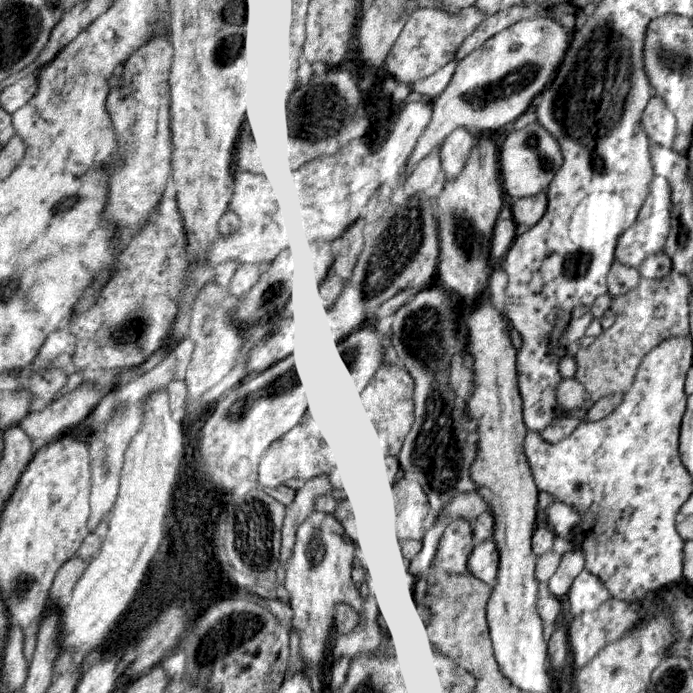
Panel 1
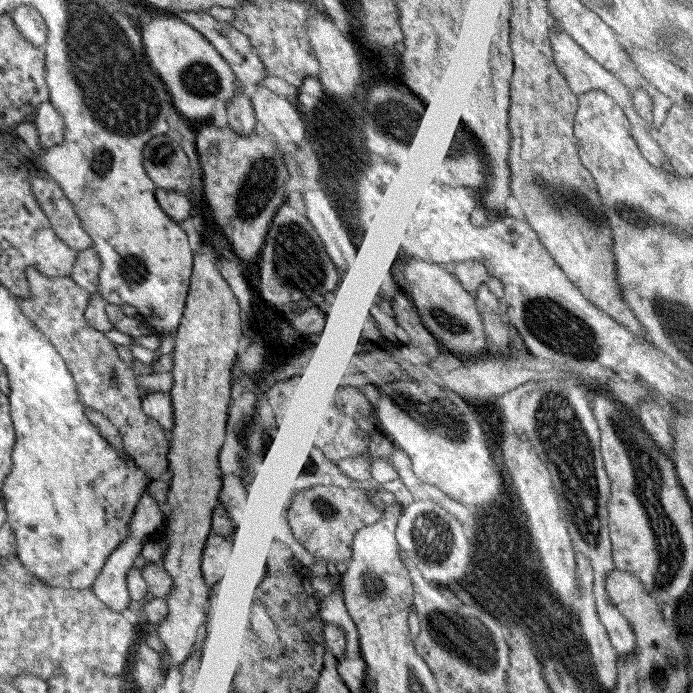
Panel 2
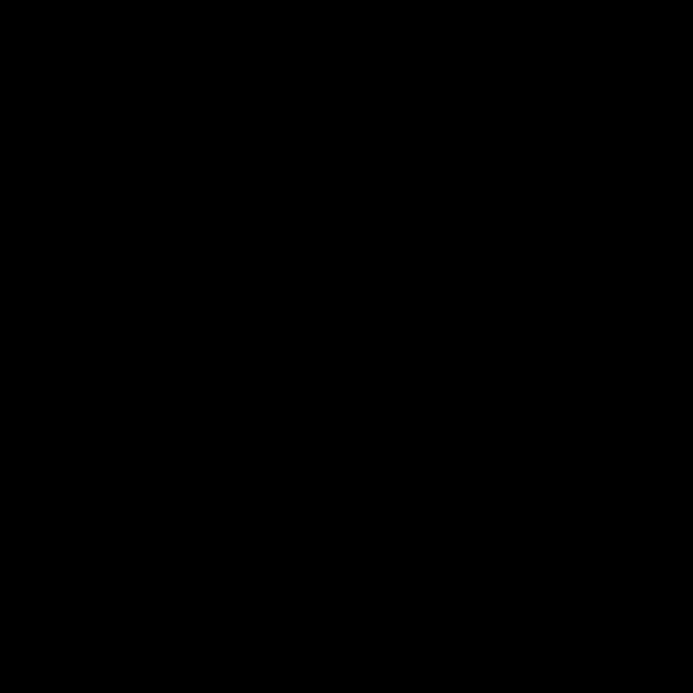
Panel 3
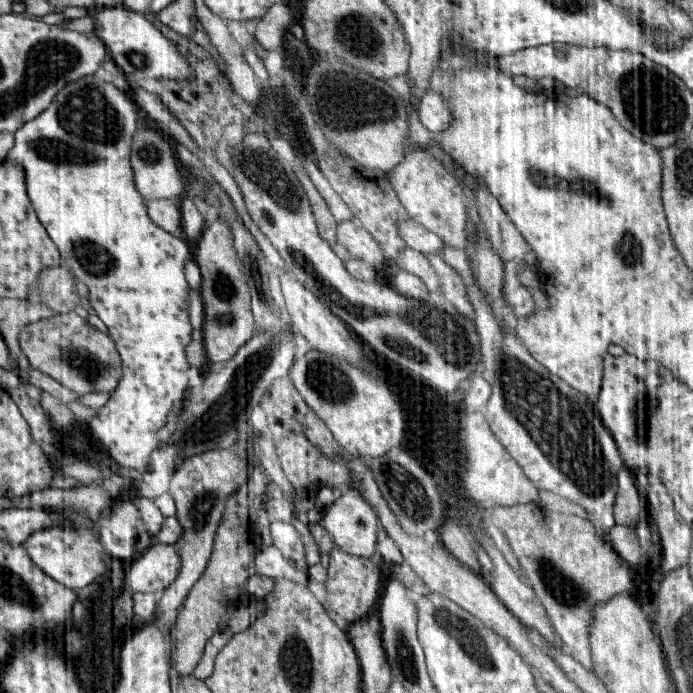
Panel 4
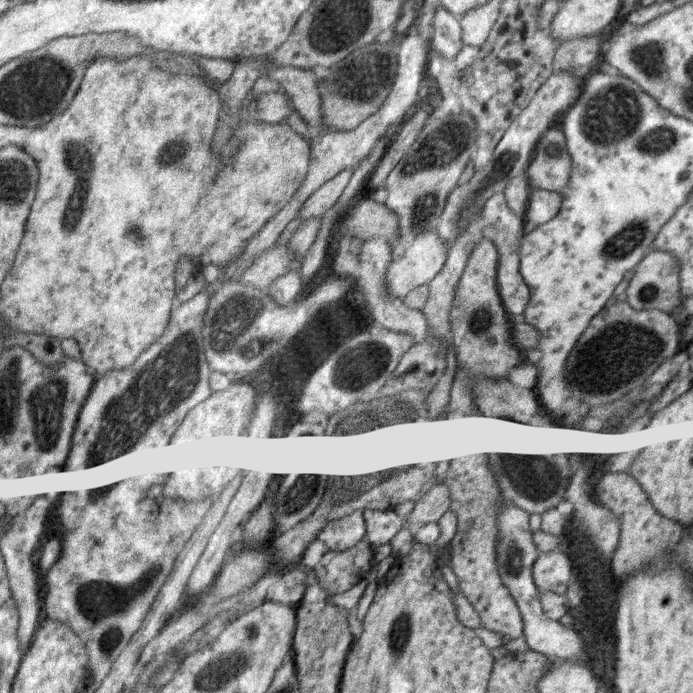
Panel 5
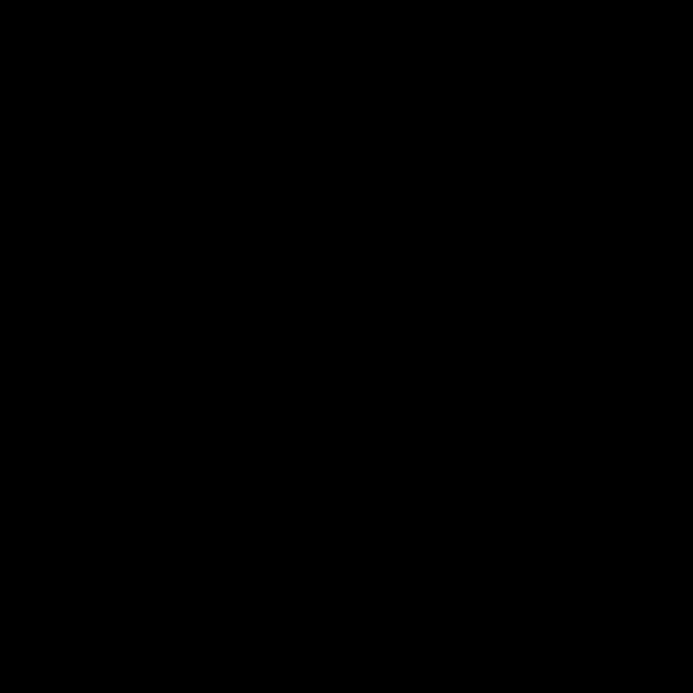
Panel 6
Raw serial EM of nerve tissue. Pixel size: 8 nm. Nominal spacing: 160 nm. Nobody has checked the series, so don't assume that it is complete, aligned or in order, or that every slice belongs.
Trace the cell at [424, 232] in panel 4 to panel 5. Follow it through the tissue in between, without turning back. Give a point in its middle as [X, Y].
[319, 204]

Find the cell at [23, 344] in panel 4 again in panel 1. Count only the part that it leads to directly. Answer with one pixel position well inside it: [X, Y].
[656, 309]

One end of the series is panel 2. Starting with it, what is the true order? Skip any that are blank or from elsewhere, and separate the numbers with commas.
2, 1, 4, 5

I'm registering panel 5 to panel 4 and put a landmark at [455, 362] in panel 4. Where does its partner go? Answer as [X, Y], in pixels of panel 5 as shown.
[236, 351]

